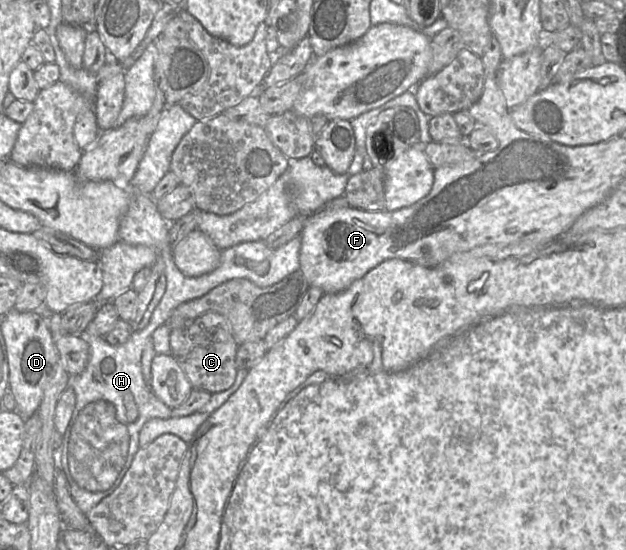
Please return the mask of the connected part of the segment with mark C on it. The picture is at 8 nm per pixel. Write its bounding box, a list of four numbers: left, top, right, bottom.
[170,312,237,392]

